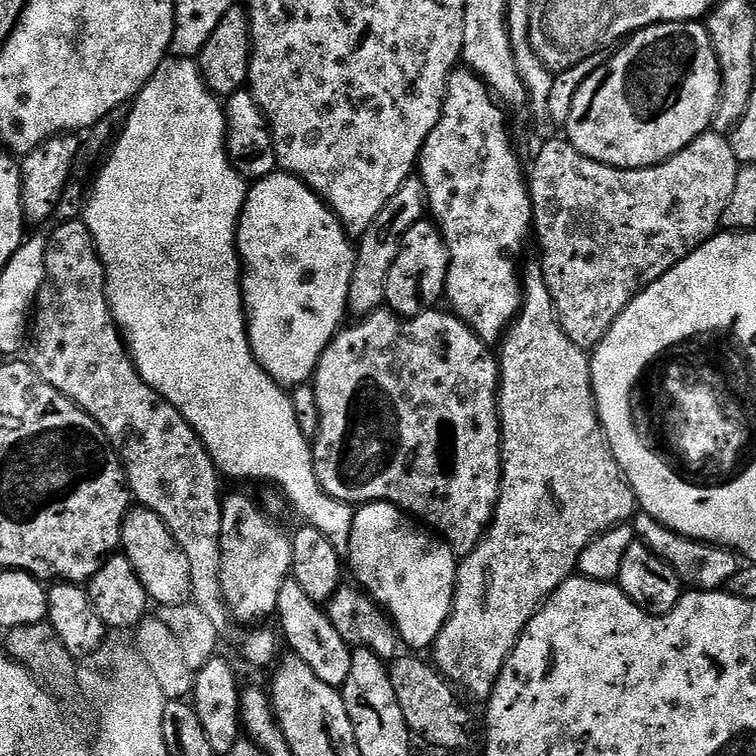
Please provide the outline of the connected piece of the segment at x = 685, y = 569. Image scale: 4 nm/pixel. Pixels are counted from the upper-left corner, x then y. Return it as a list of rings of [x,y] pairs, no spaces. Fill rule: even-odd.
[[[637,515],[634,520],[634,531],[639,543],[654,550],[654,554],[658,554],[658,558],[667,562],[689,589],[698,592],[718,592],[727,589],[734,574],[742,566],[737,553],[731,548],[721,548],[719,544],[707,544],[705,540],[691,540],[689,536],[670,530],[652,516]]]

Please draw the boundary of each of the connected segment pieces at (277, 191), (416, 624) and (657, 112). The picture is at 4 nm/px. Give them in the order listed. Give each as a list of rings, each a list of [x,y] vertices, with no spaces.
[[[279,170],[270,173],[266,178],[255,181],[248,189],[248,196],[244,199],[244,209],[240,212],[240,220],[236,223],[236,251],[242,265],[243,280],[242,291],[244,294],[244,314],[248,321],[248,345],[252,348],[252,355],[256,361],[264,367],[266,374],[274,378],[274,382],[285,390],[293,390],[302,384],[307,384],[316,375],[316,367],[330,342],[336,337],[342,325],[344,316],[349,315],[348,295],[350,294],[350,278],[354,274],[354,262],[356,261],[356,248],[340,219],[333,214],[331,208],[320,199],[319,194],[306,182],[302,182],[297,176],[289,172]]]
[[[365,504],[355,509],[352,517],[352,533],[350,534],[350,542],[348,543],[348,551],[346,553],[346,564],[352,567],[352,572],[356,575],[355,583],[359,585],[363,591],[367,592],[385,612],[388,613],[391,621],[396,626],[396,635],[400,637],[405,645],[409,644],[409,649],[418,650],[414,648],[428,648],[431,649],[435,645],[438,634],[442,630],[442,626],[450,618],[452,613],[452,603],[454,602],[454,594],[456,593],[456,569],[458,567],[458,557],[456,557],[451,548],[444,543],[443,539],[437,538],[435,535],[429,534],[421,528],[415,519],[409,518],[405,513],[401,512],[399,508],[395,508],[393,504]]]
[[[685,22],[682,24],[651,24],[640,32],[633,32],[605,59],[601,68],[594,70],[586,82],[582,82],[582,90],[574,94],[574,107],[570,110],[570,118],[566,125],[566,139],[582,153],[599,164],[608,164],[612,168],[653,168],[655,164],[662,164],[674,154],[678,154],[690,142],[694,142],[702,133],[712,127],[712,119],[716,116],[716,107],[720,101],[720,67],[718,58],[714,54],[714,46],[708,37],[708,29],[700,22]]]

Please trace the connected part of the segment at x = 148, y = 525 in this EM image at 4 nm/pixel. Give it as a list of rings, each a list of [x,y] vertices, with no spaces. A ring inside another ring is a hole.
[[[133,507],[124,520],[120,543],[123,555],[130,558],[130,566],[134,566],[153,605],[178,606],[191,601],[190,562],[186,562],[186,554],[182,554],[182,546],[174,542],[166,522],[162,522],[158,514],[154,514],[148,508]]]

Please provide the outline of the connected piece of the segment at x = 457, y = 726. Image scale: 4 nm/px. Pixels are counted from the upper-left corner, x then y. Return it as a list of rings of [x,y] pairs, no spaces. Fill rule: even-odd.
[[[408,654],[412,656],[403,656],[399,655],[395,657],[389,663],[389,672],[391,674],[391,685],[394,687],[394,694],[398,697],[398,706],[401,707],[402,716],[406,720],[406,724],[408,726],[408,731],[411,732],[420,743],[420,740],[424,744],[429,744],[432,748],[441,748],[444,752],[460,752],[463,748],[468,748],[472,744],[472,716],[468,713],[468,708],[466,705],[463,704],[462,701],[459,700],[461,697],[458,695],[457,689],[453,687],[453,685],[449,684],[447,680],[444,679],[443,676],[440,675],[439,671],[431,663],[426,664],[422,659],[416,658],[414,654]]]

